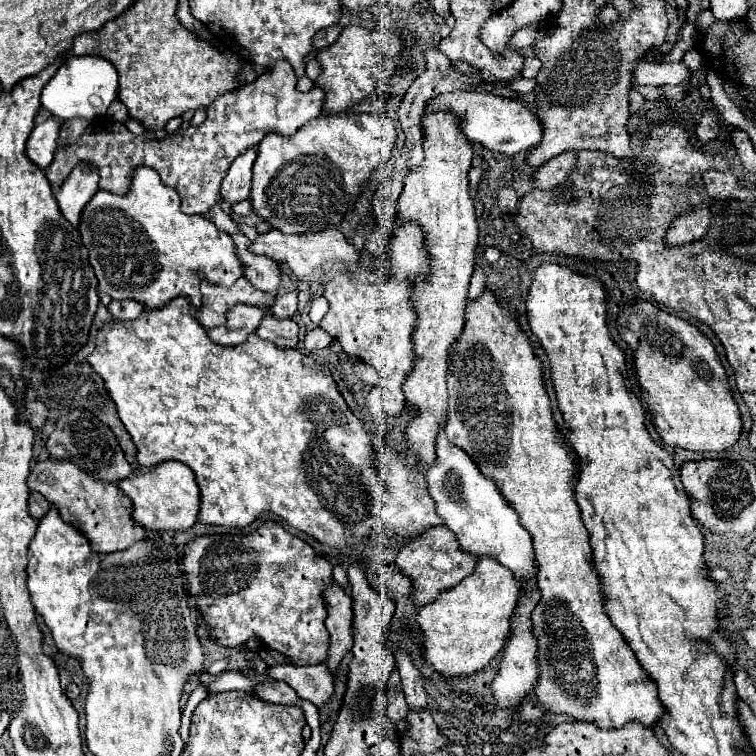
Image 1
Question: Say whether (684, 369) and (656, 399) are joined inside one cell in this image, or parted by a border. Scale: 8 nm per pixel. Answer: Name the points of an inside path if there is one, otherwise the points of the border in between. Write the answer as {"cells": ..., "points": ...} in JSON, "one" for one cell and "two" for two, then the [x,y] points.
{"cells":"one","points":[[671,396]]}

